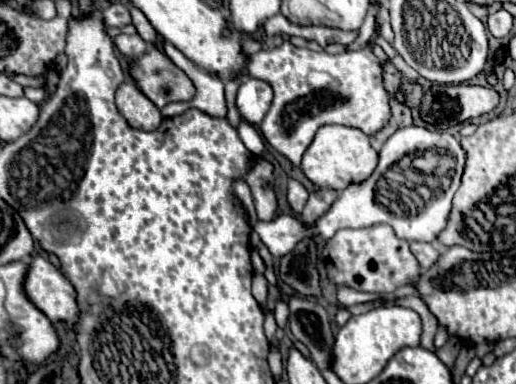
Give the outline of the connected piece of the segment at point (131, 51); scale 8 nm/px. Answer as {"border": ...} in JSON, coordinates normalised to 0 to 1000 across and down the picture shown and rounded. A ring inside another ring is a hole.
{"border":[[[234,86],[223,96],[223,117],[242,148],[269,148],[285,133],[285,112],[269,91],[238,91]]]}

